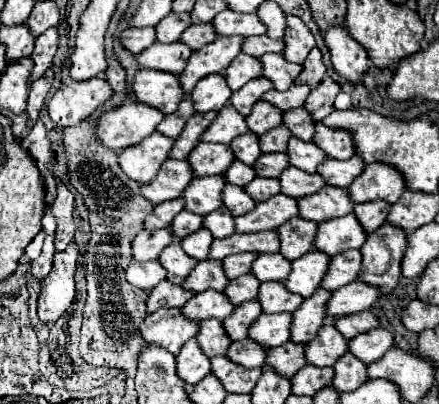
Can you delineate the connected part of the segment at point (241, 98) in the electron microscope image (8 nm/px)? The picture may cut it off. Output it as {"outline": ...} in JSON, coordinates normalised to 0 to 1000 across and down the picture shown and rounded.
{"outline":[[[585,191],[585,196],[572,196],[572,205],[563,205],[554,220],[544,225],[531,225],[526,235],[526,260],[554,285],[563,290],[572,280],[572,265],[595,245],[595,235],[604,225],[622,220],[622,205],[608,196],[608,191]]]}

